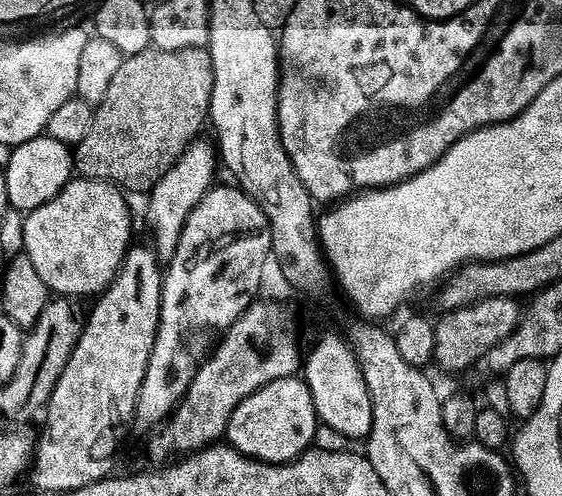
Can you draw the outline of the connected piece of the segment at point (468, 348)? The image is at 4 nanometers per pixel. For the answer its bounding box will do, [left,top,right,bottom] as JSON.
[432,296,519,372]

